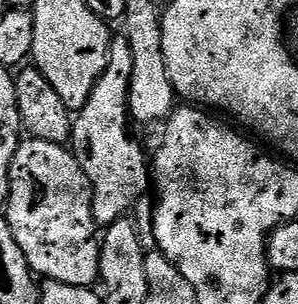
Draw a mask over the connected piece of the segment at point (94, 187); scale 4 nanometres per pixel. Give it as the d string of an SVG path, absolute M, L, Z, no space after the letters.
M123 36L114 37L109 44L109 59L103 76L99 76L87 104L76 111L73 119L71 149L79 168L83 168L89 189L93 191L93 218L101 228L126 217L137 198L143 197L145 189L151 186L151 166L147 154L145 158L140 144L129 135L131 68L135 68L131 44Z

